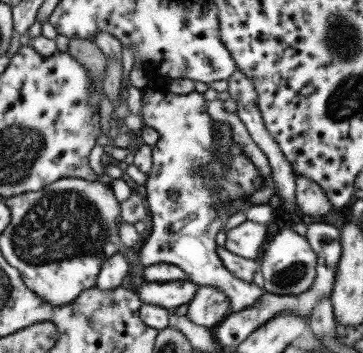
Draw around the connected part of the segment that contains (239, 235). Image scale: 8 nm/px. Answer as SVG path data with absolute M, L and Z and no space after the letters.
M246 220L239 226L225 232L224 248L247 259L256 259L260 246L266 240L266 224Z

